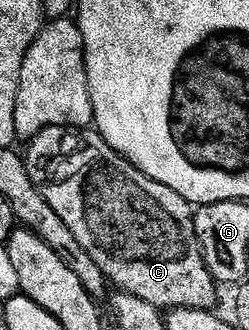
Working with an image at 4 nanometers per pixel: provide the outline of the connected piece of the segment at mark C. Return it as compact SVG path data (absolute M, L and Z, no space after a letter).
M90 129L80 139L80 149L75 149L56 169L56 177L50 187L42 191L42 196L56 209L60 221L72 229L72 237L88 249L88 257L100 265L107 280L115 283L118 291L132 293L140 301L159 309L179 307L185 311L208 311L218 299L219 284L214 282L212 273L202 256L198 244L198 234L194 228L195 208L180 193L152 181L140 169L136 169L120 153L110 148L98 134Z

